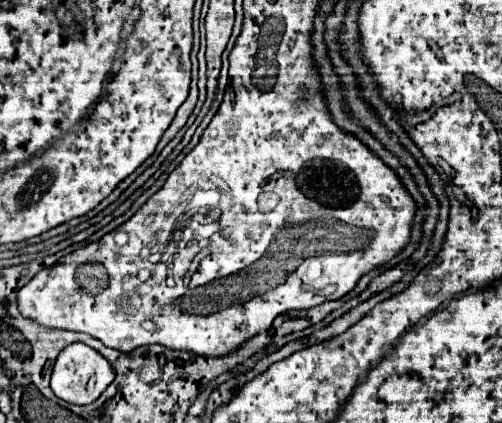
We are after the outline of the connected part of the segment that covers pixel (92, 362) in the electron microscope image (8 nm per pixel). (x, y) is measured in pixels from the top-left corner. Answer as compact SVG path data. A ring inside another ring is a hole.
M73 343L73 345L67 345L59 353L59 357L53 365L51 389L59 399L63 399L67 403L88 405L99 398L101 393L113 383L113 379L115 379L115 371L101 353L97 353L95 349L91 349L85 343Z

